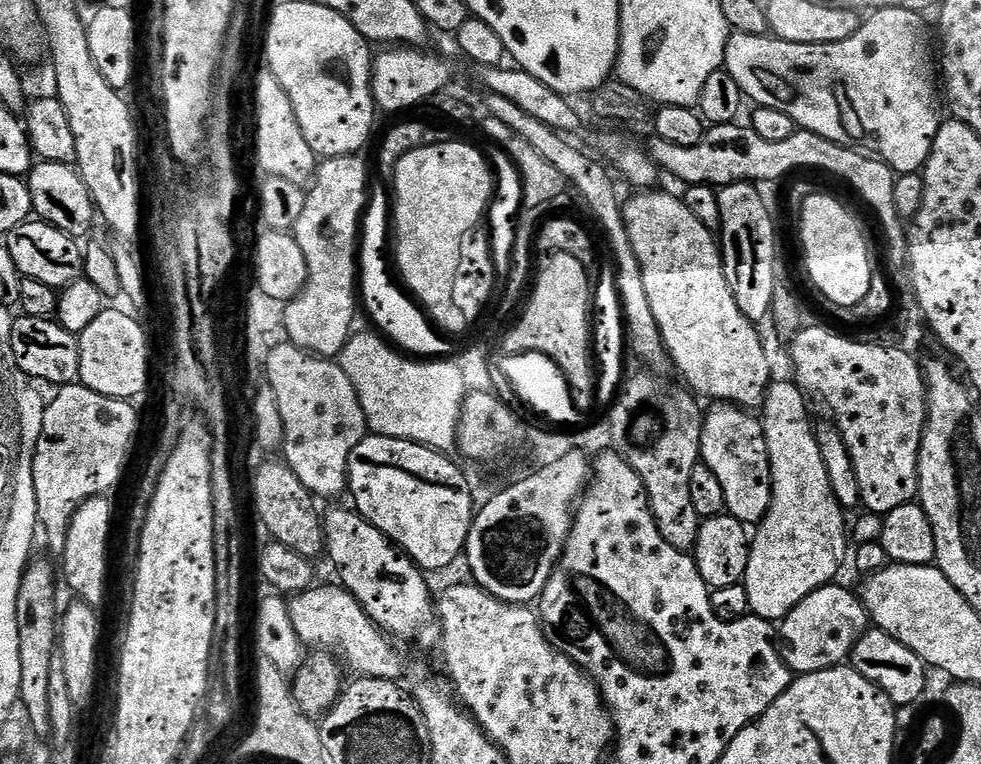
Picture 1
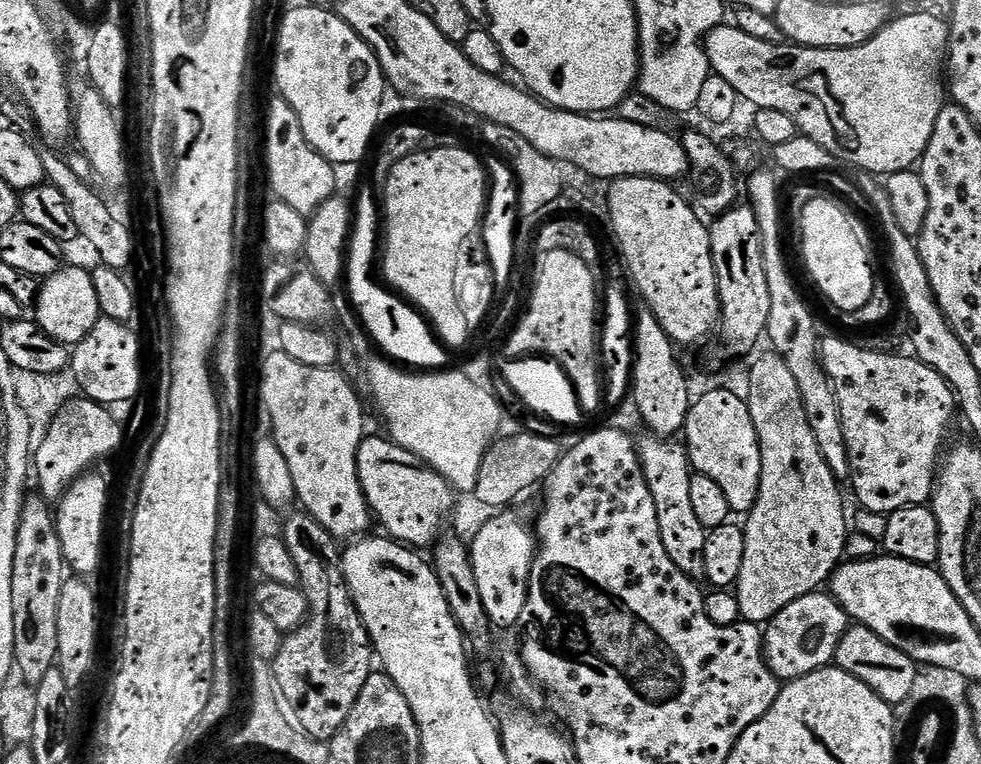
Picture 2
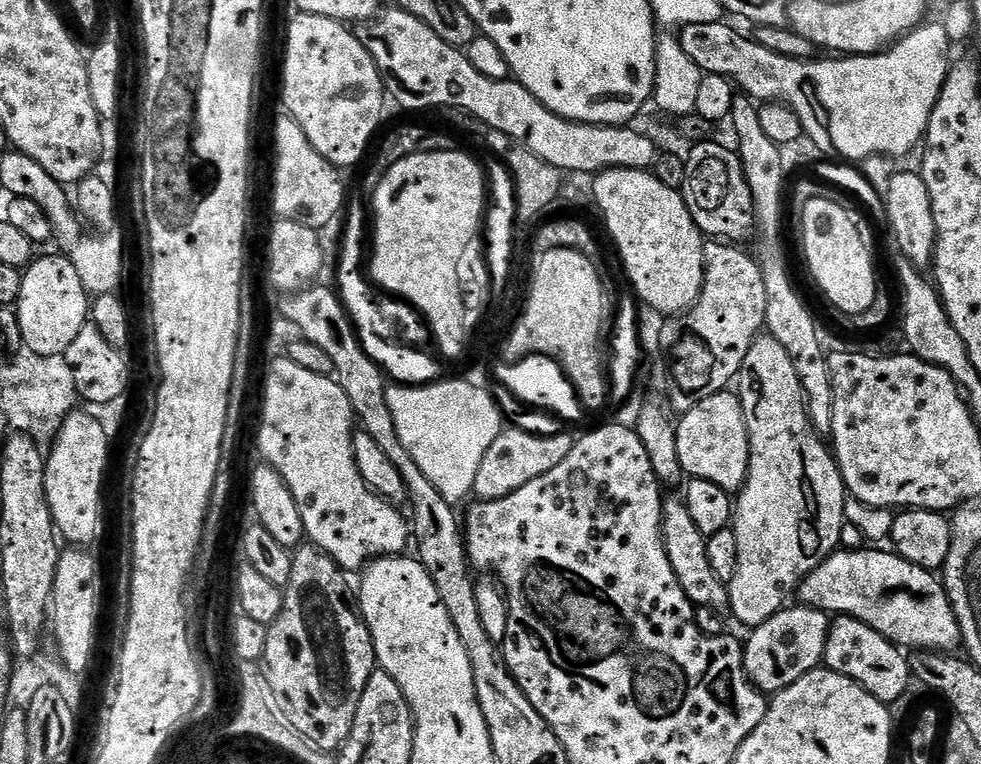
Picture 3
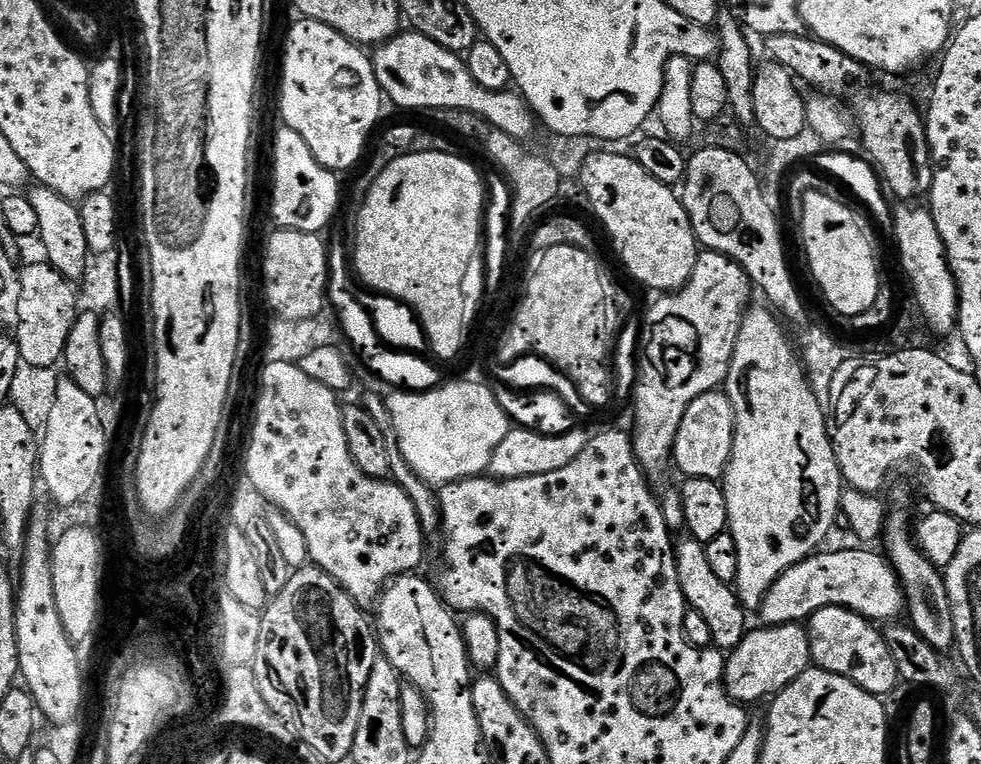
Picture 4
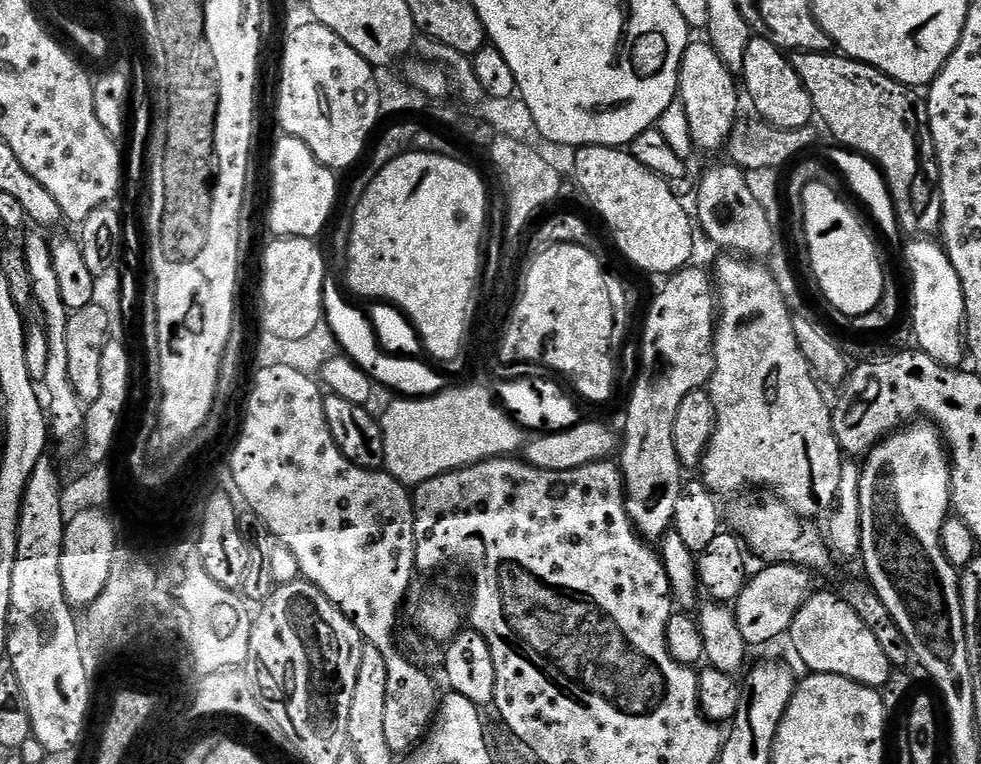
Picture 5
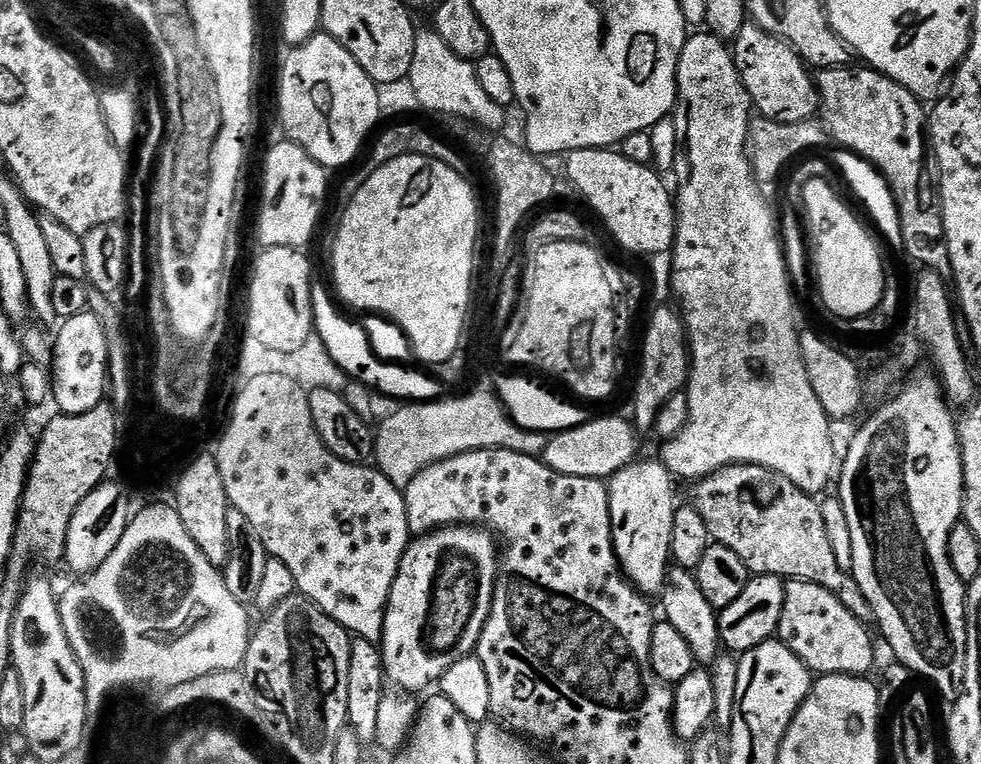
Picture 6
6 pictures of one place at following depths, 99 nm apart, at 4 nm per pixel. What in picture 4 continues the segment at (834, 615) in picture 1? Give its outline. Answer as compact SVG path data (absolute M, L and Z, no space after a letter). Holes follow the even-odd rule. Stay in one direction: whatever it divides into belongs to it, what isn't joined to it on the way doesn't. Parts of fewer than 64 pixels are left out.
M803 623L782 626L756 626L747 632L724 662L724 689L737 704L753 706L759 700L774 698L794 678L798 678L812 664L810 638Z

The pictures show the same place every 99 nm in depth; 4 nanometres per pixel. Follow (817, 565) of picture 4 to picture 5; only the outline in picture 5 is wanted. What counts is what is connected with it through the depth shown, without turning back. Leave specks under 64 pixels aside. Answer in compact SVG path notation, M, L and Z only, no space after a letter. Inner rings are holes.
M768 564L760 573L753 575L742 594L734 601L734 611L738 618L738 630L746 638L749 646L768 644L791 629L798 610L811 595L811 573L794 564Z

